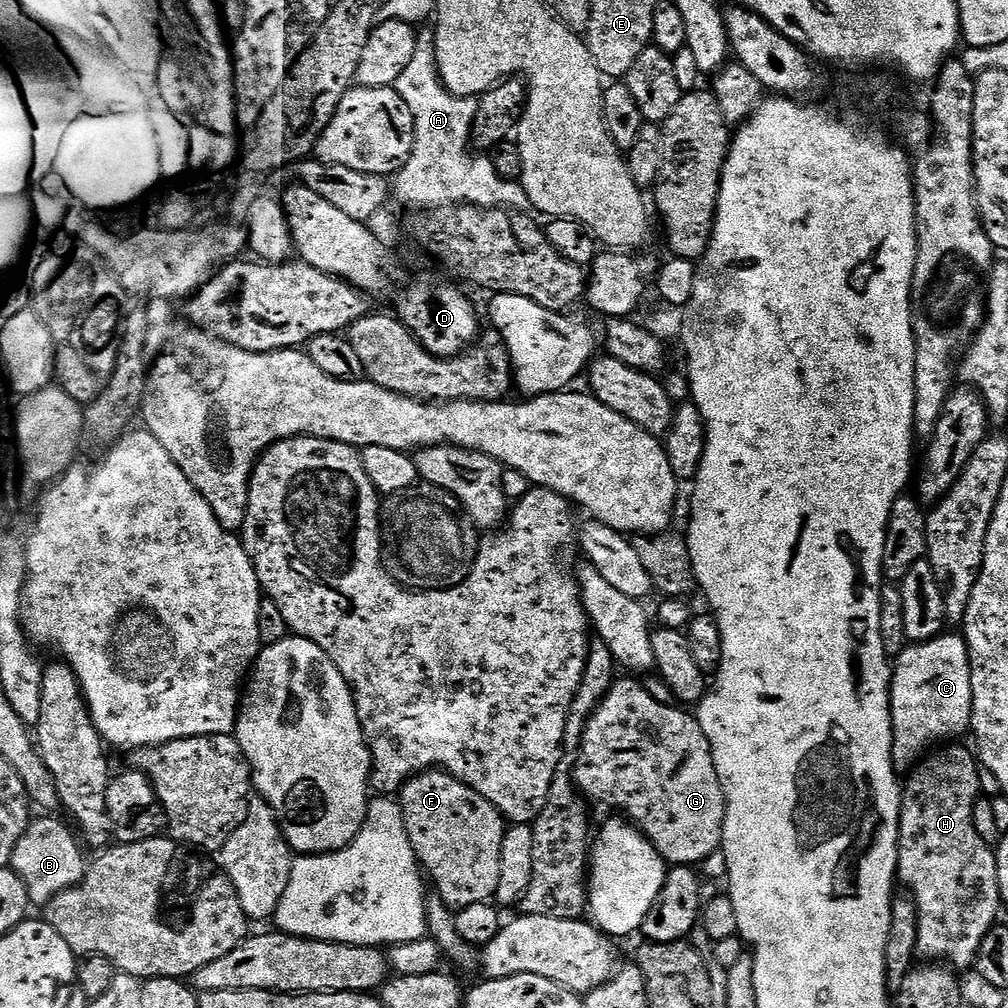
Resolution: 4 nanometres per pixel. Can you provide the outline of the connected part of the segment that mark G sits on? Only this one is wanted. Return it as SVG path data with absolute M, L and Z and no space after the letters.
M628 678L632 680L617 679L609 688L603 700L596 705L596 711L588 718L588 723L584 726L584 735L580 738L580 747L575 753L576 768L574 767L574 779L577 789L585 801L593 800L596 804L601 804L604 808L613 808L613 813L627 818L634 825L637 832L641 832L653 846L658 850L658 854L664 861L672 866L697 866L703 862L707 856L717 855L724 838L724 791L718 778L718 770L714 766L712 751L708 745L706 734L702 730L699 720L691 711L683 707L675 706L671 708L668 704L663 704L660 700L655 700L642 685L639 679Z

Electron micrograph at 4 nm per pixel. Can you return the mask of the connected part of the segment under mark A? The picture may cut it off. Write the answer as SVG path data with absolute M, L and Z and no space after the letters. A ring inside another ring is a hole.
M421 31L417 35L414 58L410 58L406 70L398 74L394 87L402 102L410 106L410 114L414 114L412 153L394 176L395 195L396 192L400 195L406 207L411 210L431 210L458 204L475 204L477 208L507 206L516 210L528 204L528 195L523 187L519 183L503 180L488 158L484 158L480 164L480 192L464 192L468 188L468 175L472 172L472 156L468 148L472 139L472 123L476 117L476 100L470 96L455 96L440 80L436 41L431 31ZM452 183L456 183L460 192L452 192Z

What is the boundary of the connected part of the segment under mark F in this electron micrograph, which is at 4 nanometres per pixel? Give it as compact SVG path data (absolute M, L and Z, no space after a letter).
M429 770L411 777L399 793L398 800L404 809L406 834L431 887L432 884L436 887L433 888L435 895L441 896L453 910L491 901L498 890L498 874L502 870L502 838L506 827L499 810L486 802L482 794L443 770Z

